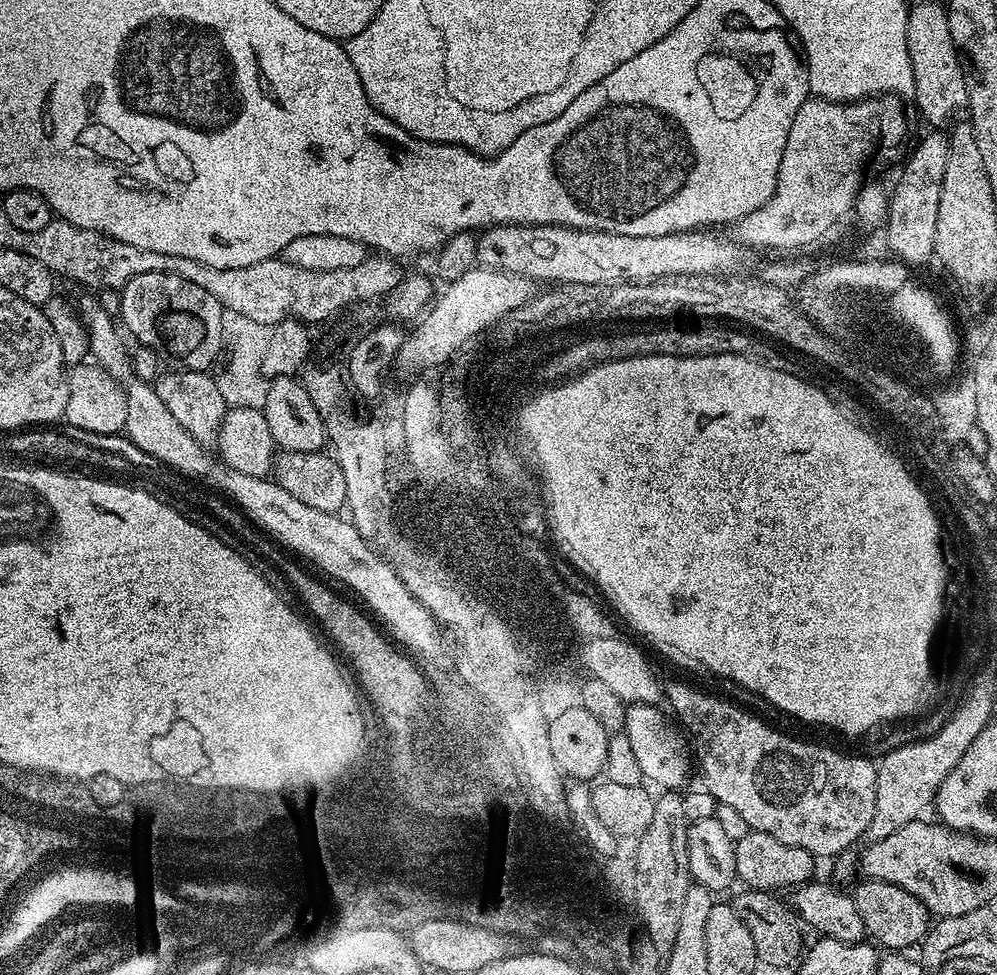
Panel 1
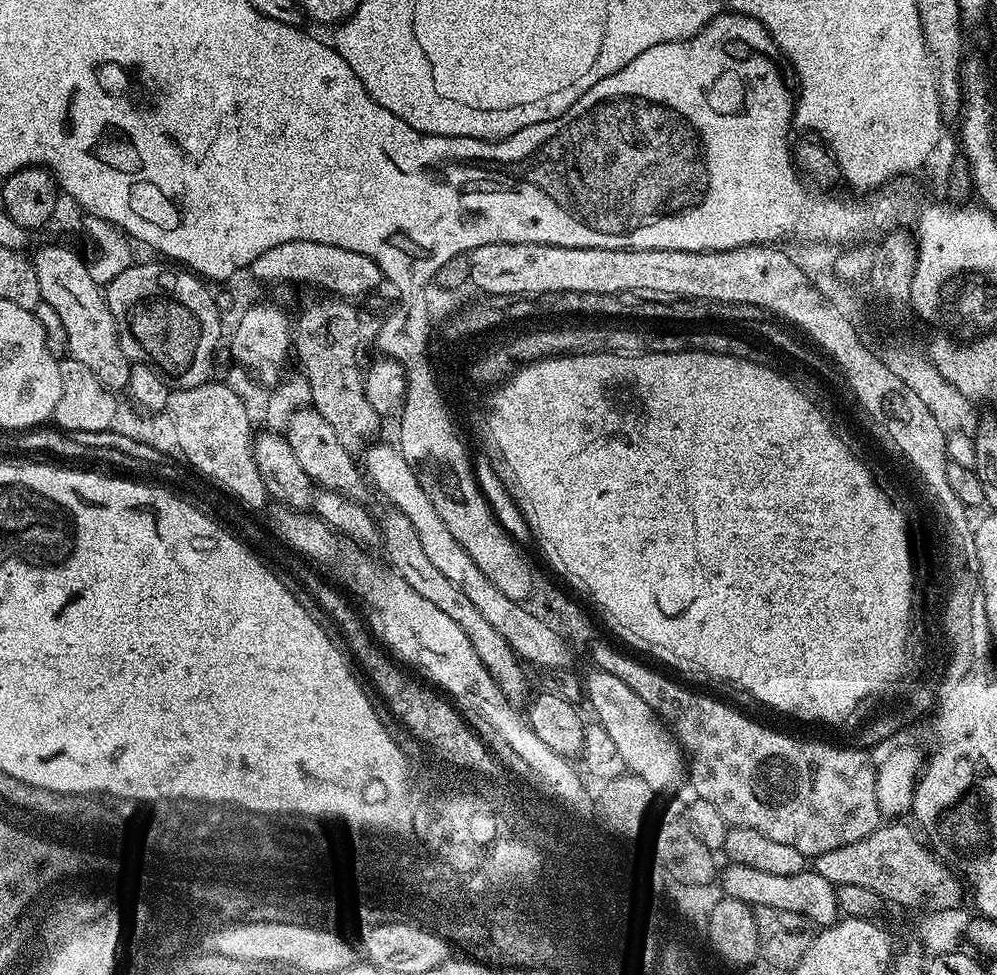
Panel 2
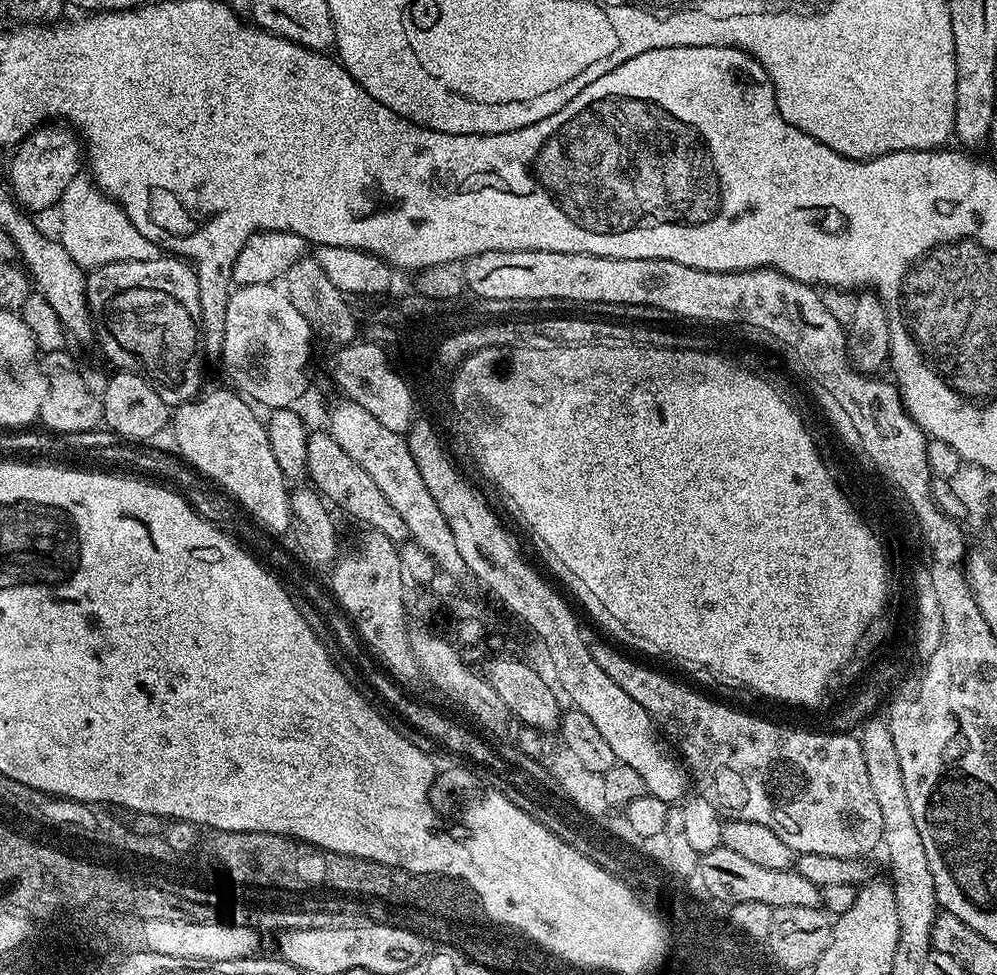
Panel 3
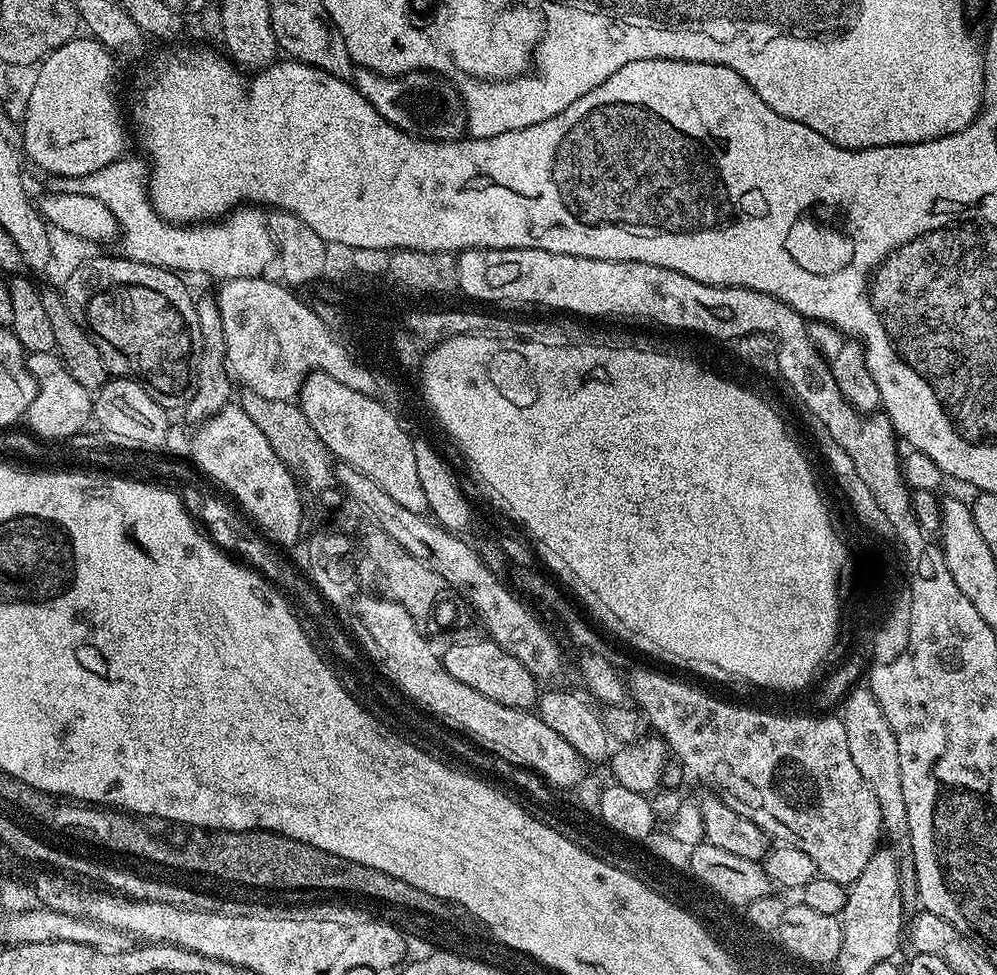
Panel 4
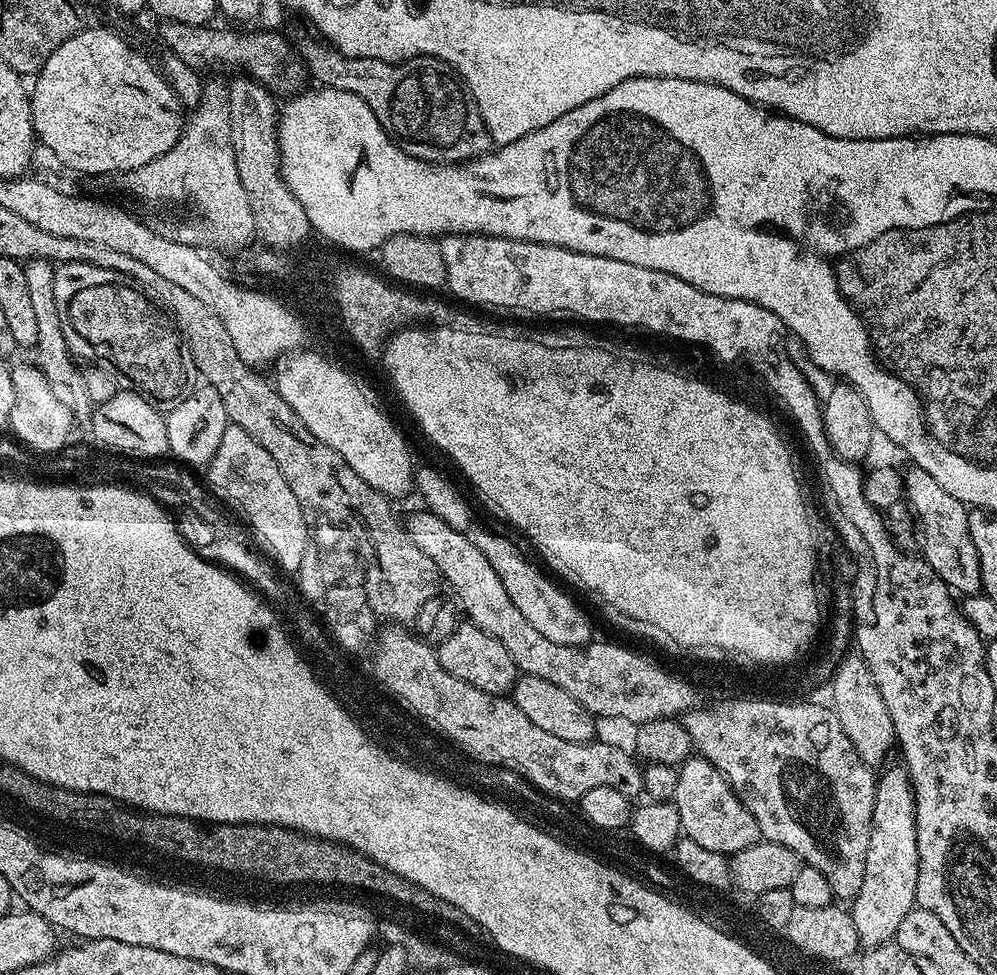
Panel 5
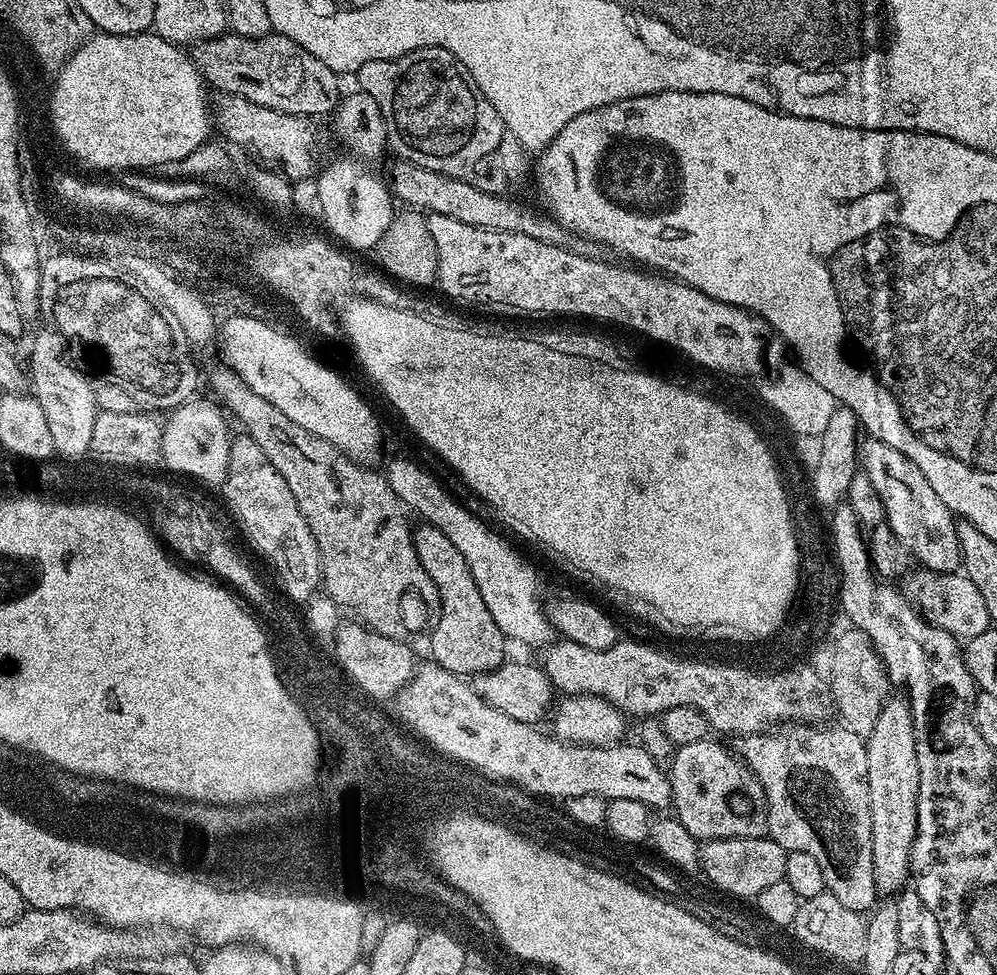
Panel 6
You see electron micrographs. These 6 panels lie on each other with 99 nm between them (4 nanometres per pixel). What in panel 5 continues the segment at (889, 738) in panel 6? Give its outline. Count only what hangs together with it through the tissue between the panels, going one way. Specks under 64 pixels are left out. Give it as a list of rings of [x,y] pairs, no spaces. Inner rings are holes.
[[[896,762],[893,768],[887,768],[879,773],[876,781],[870,846],[866,846],[866,874],[862,874],[862,890],[858,890],[850,902],[854,930],[858,930],[858,938],[865,949],[889,943],[895,937],[902,918],[906,918],[906,914],[917,907],[916,887],[920,859],[912,780],[903,763]]]

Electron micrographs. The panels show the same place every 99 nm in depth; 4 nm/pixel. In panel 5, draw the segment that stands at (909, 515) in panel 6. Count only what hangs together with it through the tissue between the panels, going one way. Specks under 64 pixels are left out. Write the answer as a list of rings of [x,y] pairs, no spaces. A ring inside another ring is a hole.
[[[912,466],[909,472],[903,473],[903,499],[915,515],[918,525],[918,548],[924,560],[934,566],[934,574],[942,578],[948,587],[957,593],[975,596],[981,591],[980,586],[980,559],[978,550],[974,550],[974,538],[970,538],[970,522],[968,508],[954,494],[946,494],[926,470]]]

